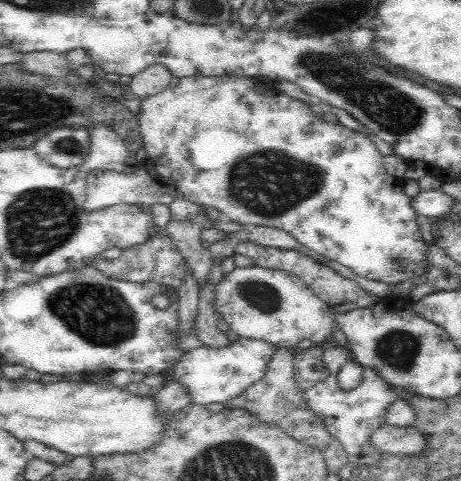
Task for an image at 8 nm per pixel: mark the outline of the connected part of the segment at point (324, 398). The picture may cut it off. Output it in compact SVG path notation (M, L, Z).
M362 365L361 384L349 392L343 392L336 381L336 375L331 373L323 381L314 382L312 387L302 391L305 404L317 418L320 418L327 432L337 439L345 449L349 461L358 465L377 464L380 454L368 445L368 436L379 425L385 424L385 407L396 398L377 371Z

